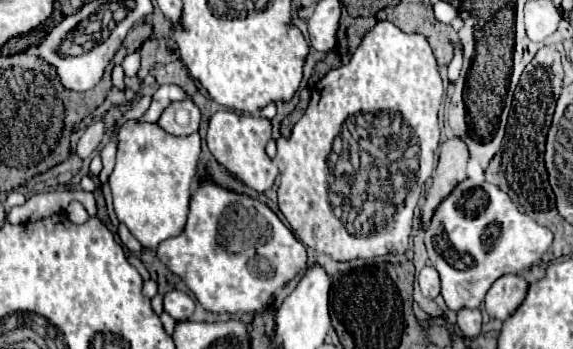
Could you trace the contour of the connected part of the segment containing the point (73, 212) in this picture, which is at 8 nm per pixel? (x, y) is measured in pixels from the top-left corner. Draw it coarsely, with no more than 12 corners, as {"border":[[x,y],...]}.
{"border":[[71,201],[67,217],[73,223],[85,223],[87,211],[79,201]]}

